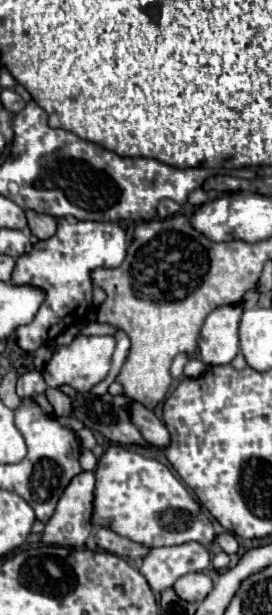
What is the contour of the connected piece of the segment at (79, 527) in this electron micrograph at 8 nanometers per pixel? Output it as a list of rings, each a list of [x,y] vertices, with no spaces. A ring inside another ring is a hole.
[[[80,472],[66,486],[58,500],[52,518],[46,522],[42,540],[56,546],[84,546],[92,532],[92,500],[94,500],[94,472]]]

